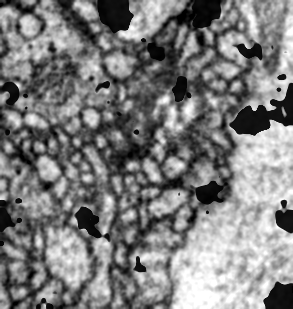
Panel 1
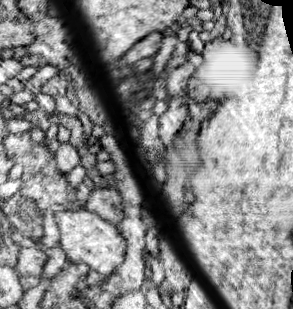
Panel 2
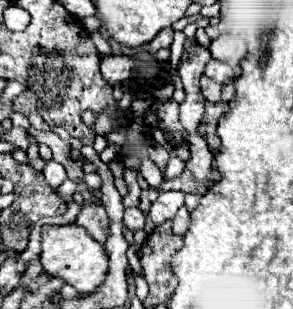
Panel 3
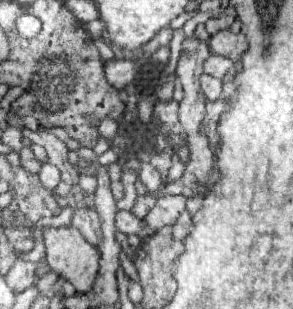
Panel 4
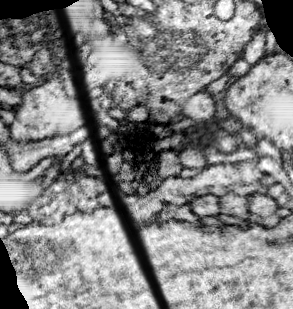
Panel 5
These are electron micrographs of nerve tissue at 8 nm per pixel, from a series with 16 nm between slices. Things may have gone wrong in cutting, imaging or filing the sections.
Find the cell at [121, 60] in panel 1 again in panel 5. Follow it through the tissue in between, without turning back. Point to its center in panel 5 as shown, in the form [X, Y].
[201, 107]

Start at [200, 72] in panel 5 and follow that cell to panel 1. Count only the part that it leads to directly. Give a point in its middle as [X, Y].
[62, 65]

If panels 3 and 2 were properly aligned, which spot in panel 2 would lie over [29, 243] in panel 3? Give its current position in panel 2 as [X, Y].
[45, 231]

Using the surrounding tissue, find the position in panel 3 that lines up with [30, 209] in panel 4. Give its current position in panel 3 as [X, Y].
[32, 209]

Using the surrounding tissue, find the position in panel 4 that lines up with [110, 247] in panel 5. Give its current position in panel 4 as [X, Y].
[224, 244]

